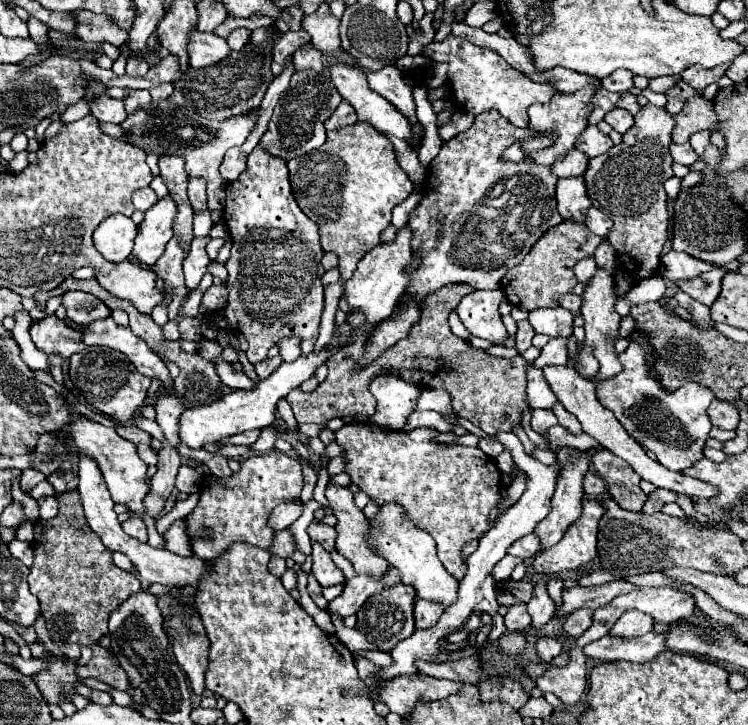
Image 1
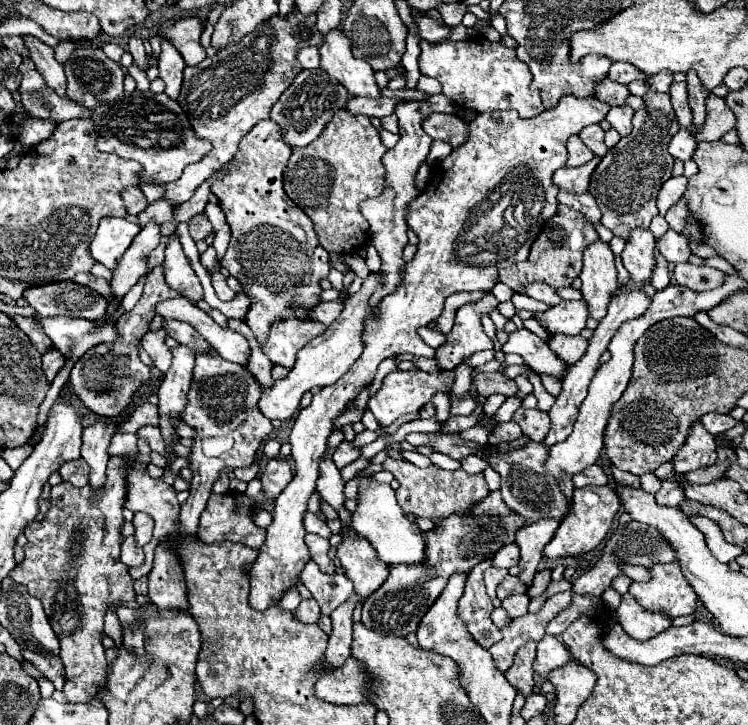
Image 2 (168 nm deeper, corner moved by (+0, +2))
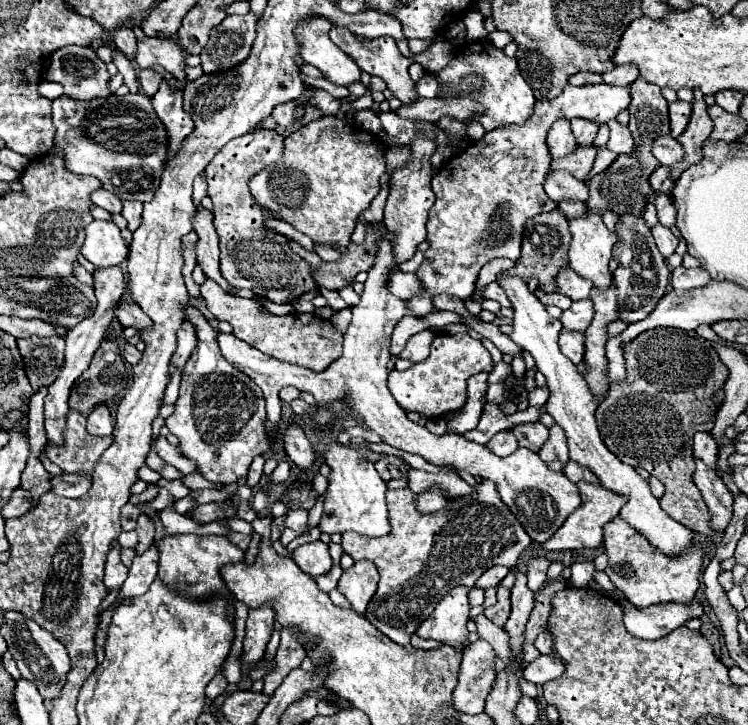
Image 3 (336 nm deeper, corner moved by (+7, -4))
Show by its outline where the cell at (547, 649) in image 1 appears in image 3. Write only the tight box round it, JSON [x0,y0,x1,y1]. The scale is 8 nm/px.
[522,654,564,686]

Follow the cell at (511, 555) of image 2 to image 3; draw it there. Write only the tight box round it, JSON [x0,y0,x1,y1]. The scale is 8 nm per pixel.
[476,566,510,590]

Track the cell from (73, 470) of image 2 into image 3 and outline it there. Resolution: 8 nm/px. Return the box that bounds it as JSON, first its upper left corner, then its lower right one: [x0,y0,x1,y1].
[46,412,112,474]

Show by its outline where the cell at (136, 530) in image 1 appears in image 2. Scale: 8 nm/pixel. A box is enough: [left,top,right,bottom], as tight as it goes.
[133,512,153,546]

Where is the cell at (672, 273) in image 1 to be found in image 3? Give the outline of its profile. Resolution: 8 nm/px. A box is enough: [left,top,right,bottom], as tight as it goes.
[652,224,678,258]

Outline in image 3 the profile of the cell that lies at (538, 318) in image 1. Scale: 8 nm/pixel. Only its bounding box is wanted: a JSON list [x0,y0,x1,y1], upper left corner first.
[560,298,594,332]

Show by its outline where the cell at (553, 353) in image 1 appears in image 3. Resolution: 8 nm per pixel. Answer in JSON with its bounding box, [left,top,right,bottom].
[560,330,584,362]

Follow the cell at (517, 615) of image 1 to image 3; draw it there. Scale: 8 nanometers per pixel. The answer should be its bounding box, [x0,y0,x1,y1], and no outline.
[484,586,510,626]

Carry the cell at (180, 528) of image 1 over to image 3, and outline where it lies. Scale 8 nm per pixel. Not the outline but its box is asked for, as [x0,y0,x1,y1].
[166,306,270,484]

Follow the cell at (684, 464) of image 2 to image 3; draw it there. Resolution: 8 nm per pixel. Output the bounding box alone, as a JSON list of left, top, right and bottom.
[692,460,732,534]

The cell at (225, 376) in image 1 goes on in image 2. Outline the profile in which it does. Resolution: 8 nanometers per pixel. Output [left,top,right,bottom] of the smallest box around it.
[163,320,211,354]

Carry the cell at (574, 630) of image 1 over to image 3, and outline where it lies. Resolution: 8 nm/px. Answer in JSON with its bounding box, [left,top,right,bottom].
[534,630,552,654]

